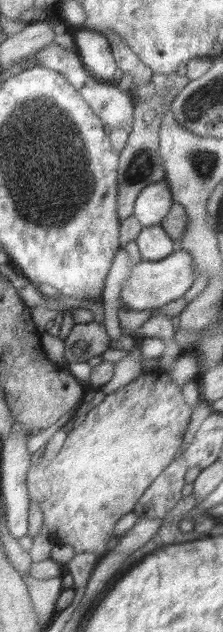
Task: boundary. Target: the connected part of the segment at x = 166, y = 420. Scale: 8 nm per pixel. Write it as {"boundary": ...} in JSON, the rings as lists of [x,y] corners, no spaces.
{"boundary":[[[155,371],[150,374],[142,374],[132,383],[128,383],[126,386],[122,386],[115,392],[112,392],[112,394],[106,395],[106,398],[104,398],[104,401],[99,406],[92,408],[92,410],[86,414],[85,420],[77,428],[72,429],[63,447],[56,454],[56,457],[48,462],[43,459],[40,464],[33,462],[27,473],[26,483],[28,492],[31,500],[39,504],[43,512],[43,522],[46,524],[46,528],[48,528],[56,544],[70,544],[78,554],[80,554],[80,552],[94,552],[94,554],[98,554],[99,558],[103,556],[106,552],[108,541],[110,538],[113,538],[112,530],[114,530],[114,524],[126,513],[132,512],[132,508],[136,506],[136,502],[138,502],[140,496],[144,494],[144,490],[146,490],[146,488],[158,478],[158,474],[162,474],[176,458],[176,452],[178,452],[178,448],[183,444],[186,429],[188,429],[191,420],[191,414],[192,410],[185,402],[182,387],[178,386],[178,384],[174,384],[168,373]]]}

